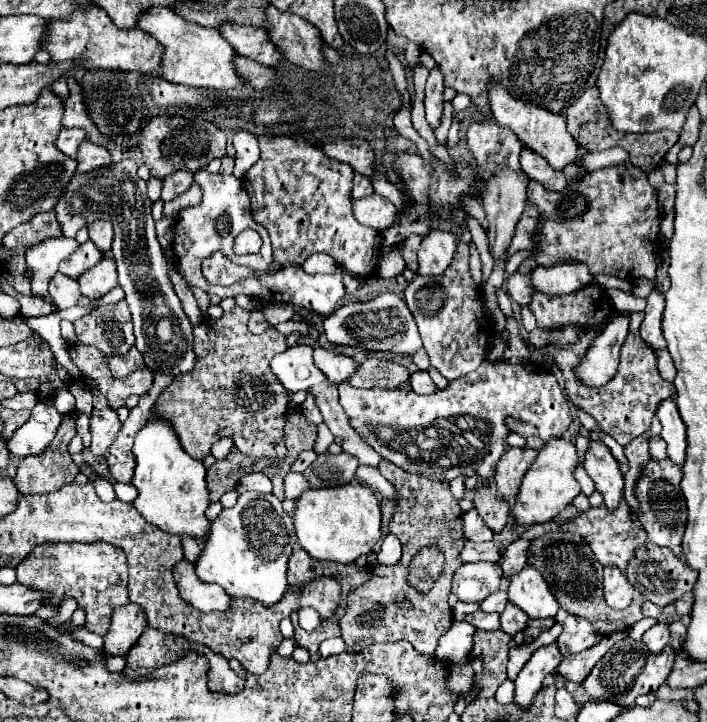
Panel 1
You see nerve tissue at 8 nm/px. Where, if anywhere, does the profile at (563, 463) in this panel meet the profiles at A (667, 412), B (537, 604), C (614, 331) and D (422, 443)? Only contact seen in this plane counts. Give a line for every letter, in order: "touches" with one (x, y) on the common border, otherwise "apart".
A: apart
B: apart
C: apart
D: touches (553, 437)

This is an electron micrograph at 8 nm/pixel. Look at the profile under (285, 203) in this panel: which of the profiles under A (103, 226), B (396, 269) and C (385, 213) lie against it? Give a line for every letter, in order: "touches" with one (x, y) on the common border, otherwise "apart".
A: apart
B: touches (377, 260)
C: touches (361, 223)

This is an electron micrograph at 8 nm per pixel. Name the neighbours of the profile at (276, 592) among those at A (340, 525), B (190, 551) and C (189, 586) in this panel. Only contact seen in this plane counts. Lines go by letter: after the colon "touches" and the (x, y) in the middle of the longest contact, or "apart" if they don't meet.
A: touches (295, 531)
B: touches (198, 554)
C: touches (210, 582)

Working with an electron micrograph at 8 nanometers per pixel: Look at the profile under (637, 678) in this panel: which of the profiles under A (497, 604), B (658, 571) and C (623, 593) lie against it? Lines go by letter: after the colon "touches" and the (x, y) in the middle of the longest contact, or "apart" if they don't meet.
A: apart
B: apart
C: apart

